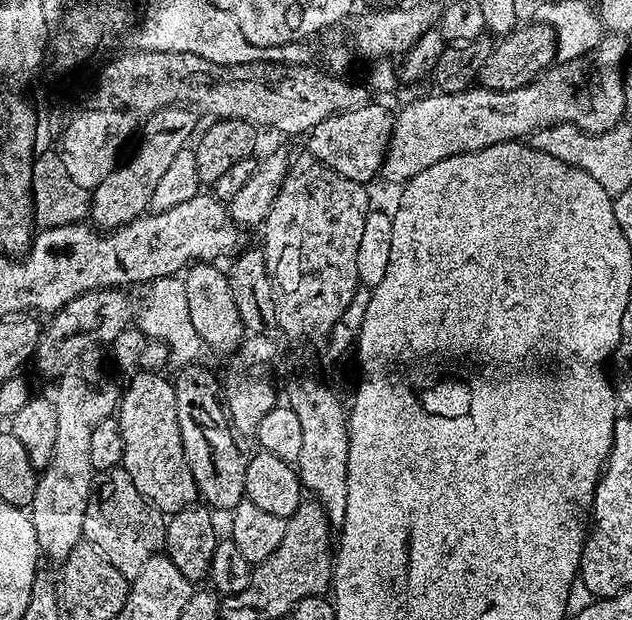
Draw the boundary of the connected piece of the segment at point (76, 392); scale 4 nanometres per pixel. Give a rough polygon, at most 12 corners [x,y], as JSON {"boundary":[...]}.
{"boundary":[[73,369],[54,393],[58,432],[30,517],[43,557],[84,538],[90,439],[121,387]]}

